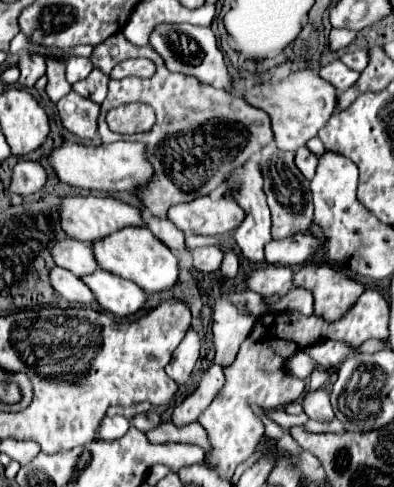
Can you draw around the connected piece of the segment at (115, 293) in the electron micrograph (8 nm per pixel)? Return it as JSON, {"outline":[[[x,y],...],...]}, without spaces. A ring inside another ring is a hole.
{"outline":[[[102,268],[82,278],[90,290],[94,290],[102,310],[112,312],[116,318],[128,318],[140,312],[148,300],[148,294],[134,282],[122,280]]]}

